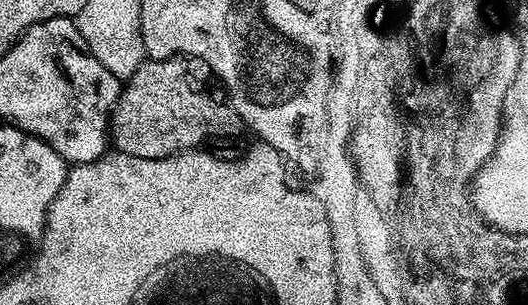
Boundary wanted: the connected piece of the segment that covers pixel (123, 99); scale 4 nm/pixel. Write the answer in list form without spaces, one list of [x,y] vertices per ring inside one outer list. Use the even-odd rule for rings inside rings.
[[[183,56],[149,58],[139,65],[122,87],[122,92],[109,114],[109,138],[118,153],[143,159],[157,159],[183,150],[198,150],[204,145],[199,140],[199,130],[215,130],[215,105],[220,99],[203,86],[190,65],[192,63]]]

